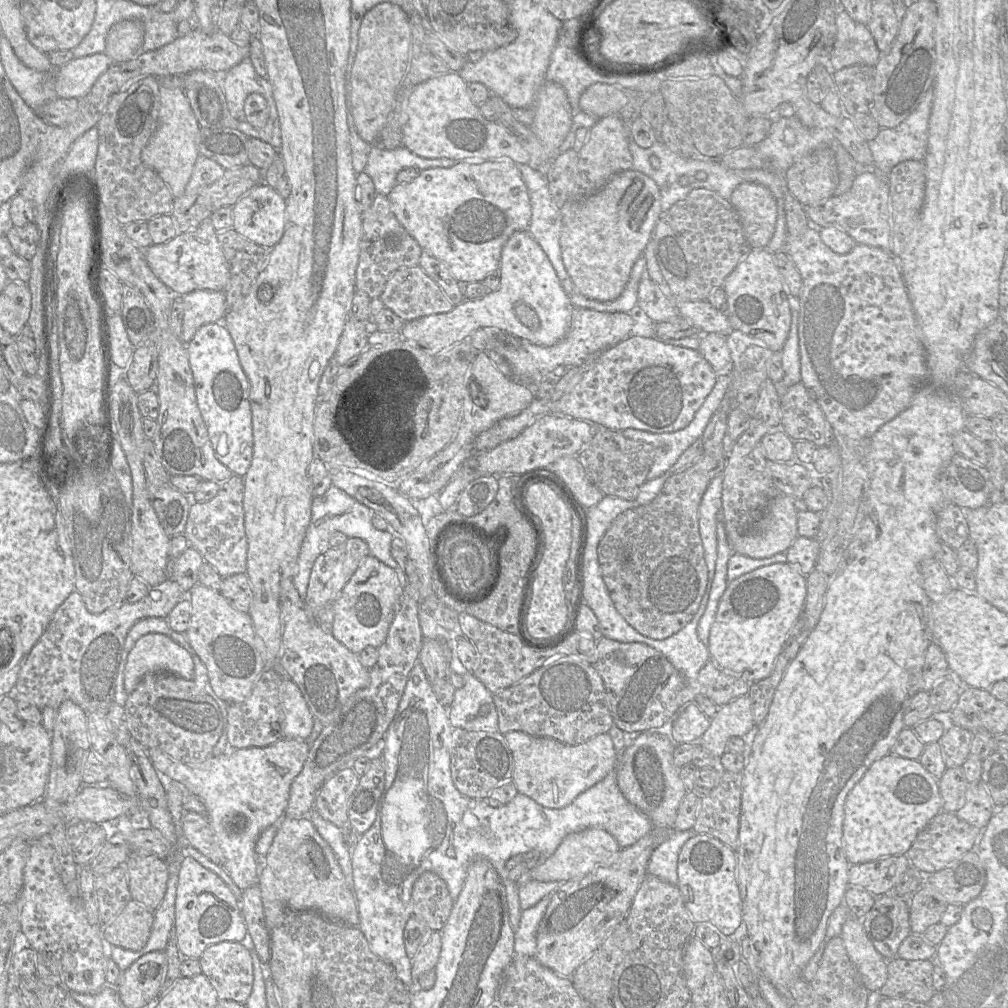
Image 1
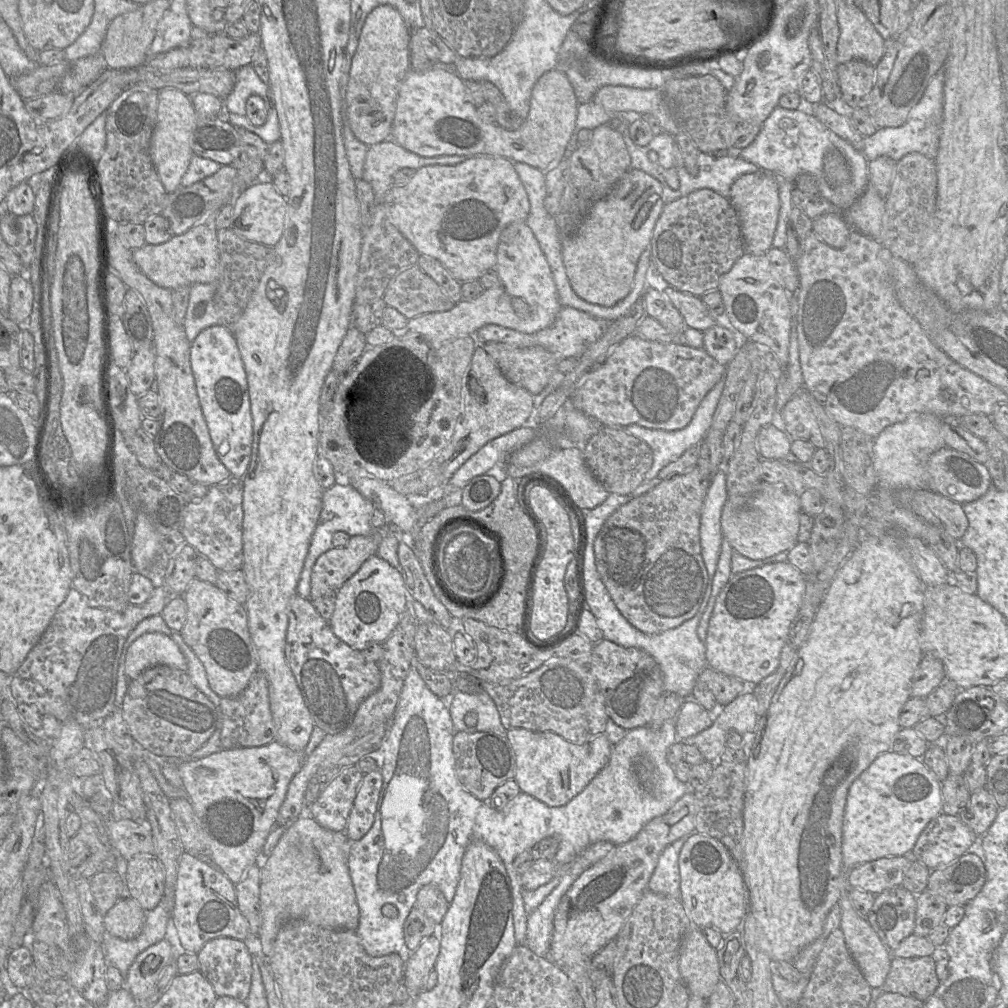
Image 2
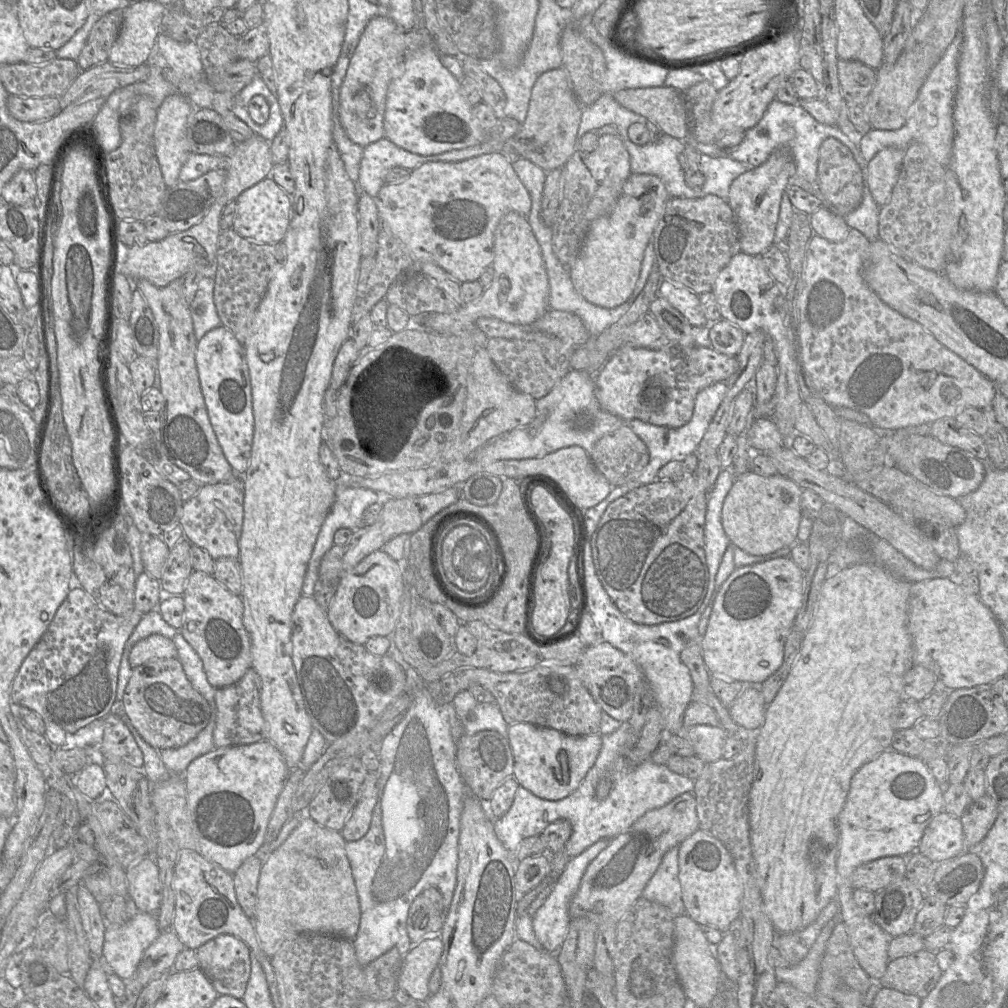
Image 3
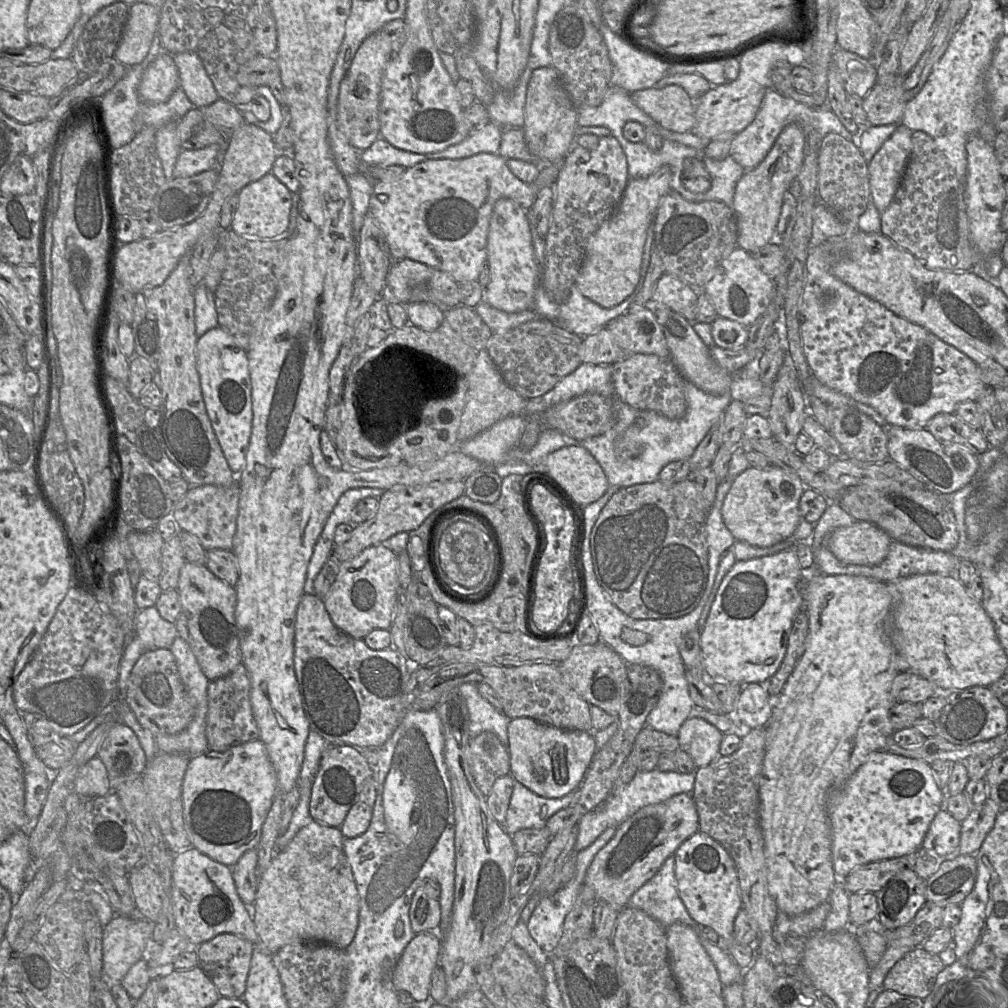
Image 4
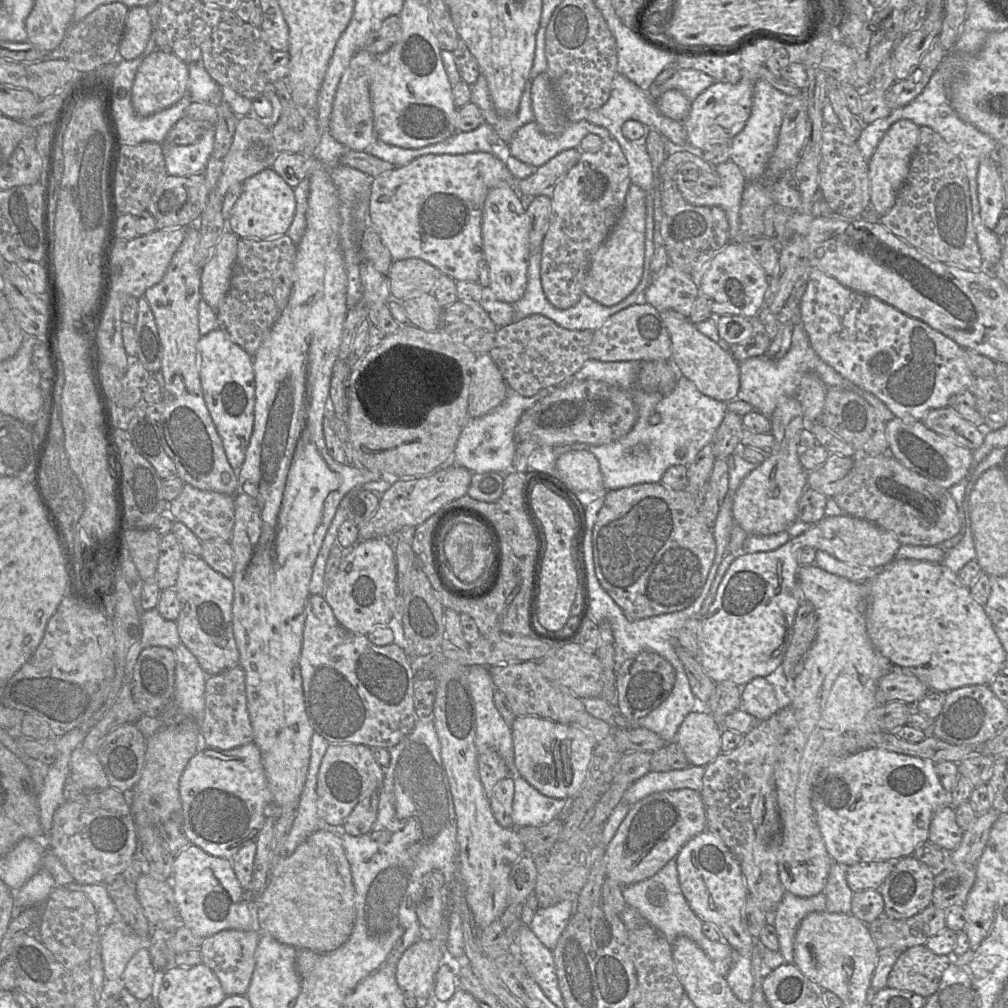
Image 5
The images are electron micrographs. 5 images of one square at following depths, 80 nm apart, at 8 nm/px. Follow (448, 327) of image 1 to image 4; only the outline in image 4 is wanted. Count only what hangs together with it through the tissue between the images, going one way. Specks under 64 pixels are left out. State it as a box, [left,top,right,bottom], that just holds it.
[483,198,540,313]

